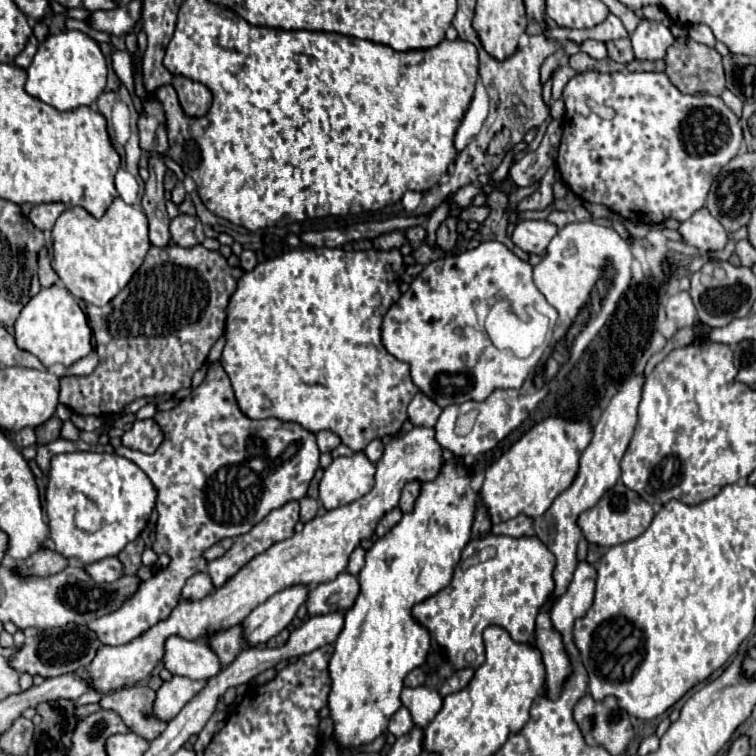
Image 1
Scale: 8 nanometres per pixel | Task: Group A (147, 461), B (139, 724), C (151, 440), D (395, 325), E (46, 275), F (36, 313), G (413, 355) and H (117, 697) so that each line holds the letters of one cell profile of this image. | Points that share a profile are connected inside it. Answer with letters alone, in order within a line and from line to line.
A
B H
C
D G
E
F

